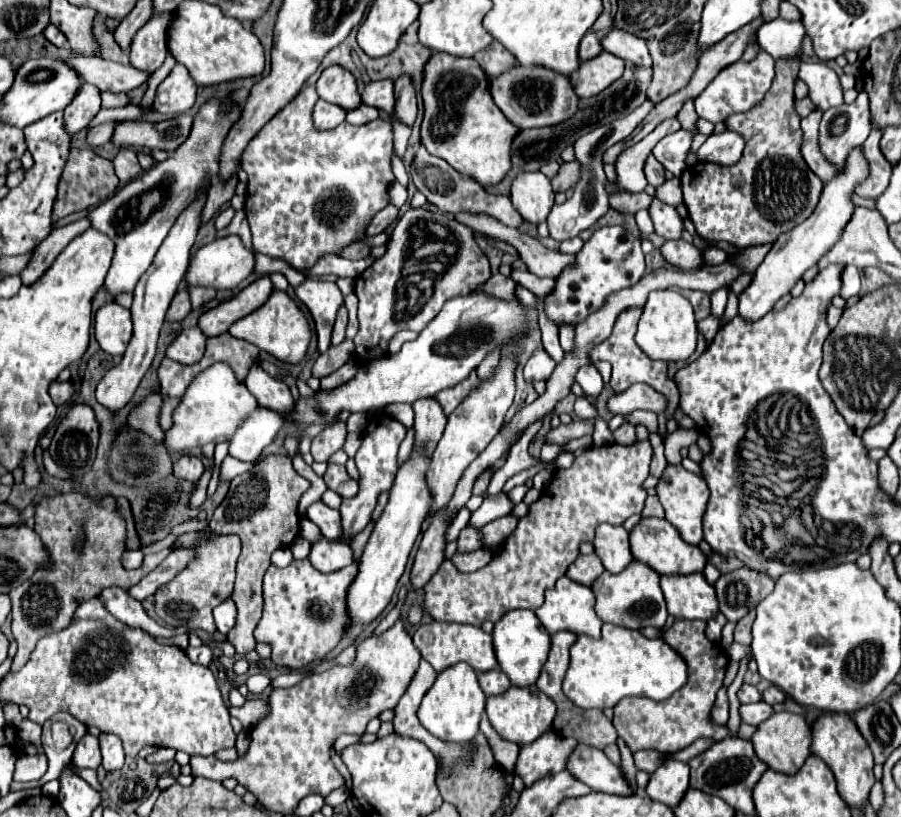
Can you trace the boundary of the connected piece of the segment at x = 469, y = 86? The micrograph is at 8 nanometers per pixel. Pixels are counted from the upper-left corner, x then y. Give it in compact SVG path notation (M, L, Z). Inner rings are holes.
M435 53L423 67L423 85L421 97L425 105L425 117L421 123L421 143L431 155L445 159L453 169L473 179L479 179L481 185L499 183L505 173L511 169L511 143L517 135L517 127L495 107L489 95L489 81L485 71L475 63L475 59L455 57L449 53Z

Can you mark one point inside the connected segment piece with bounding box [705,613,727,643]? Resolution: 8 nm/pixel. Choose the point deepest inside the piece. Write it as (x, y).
(714, 627)

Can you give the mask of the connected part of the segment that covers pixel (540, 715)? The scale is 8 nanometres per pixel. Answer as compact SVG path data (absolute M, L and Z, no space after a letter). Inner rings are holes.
M511 685L507 691L501 695L491 695L487 697L487 707L485 713L493 725L493 729L507 741L513 741L517 745L527 745L533 743L537 737L549 731L553 719L555 719L555 703L547 699L535 685L531 687L515 687Z

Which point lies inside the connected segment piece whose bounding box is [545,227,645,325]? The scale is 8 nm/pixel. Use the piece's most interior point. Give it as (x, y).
(612, 259)

